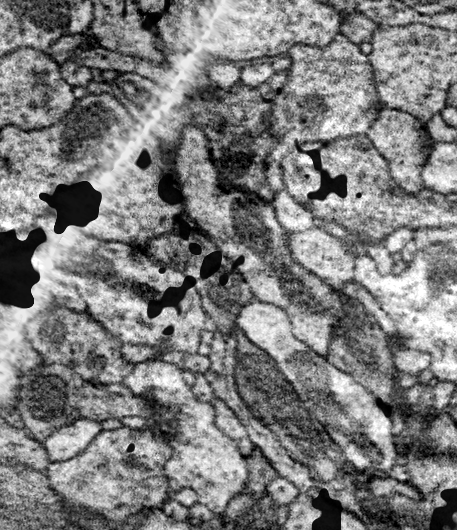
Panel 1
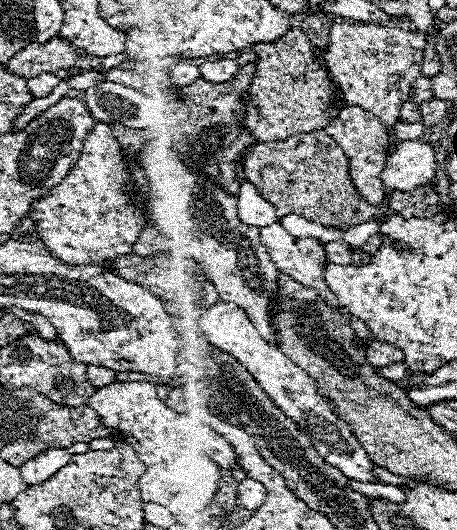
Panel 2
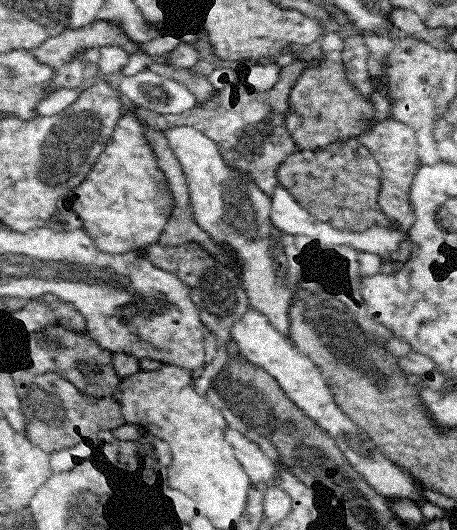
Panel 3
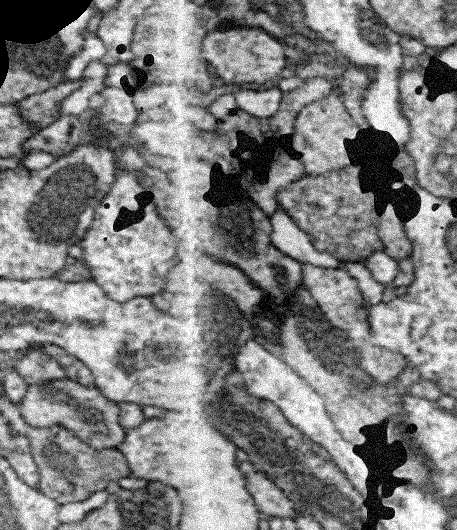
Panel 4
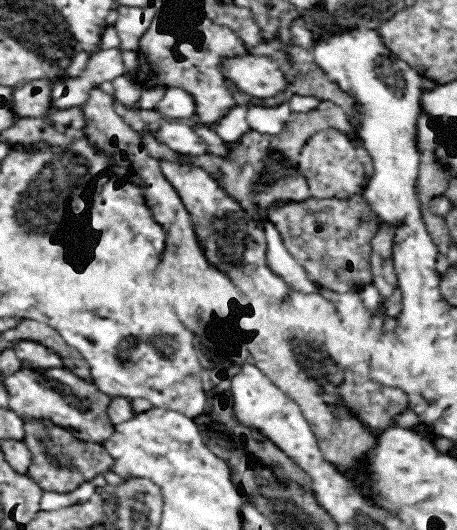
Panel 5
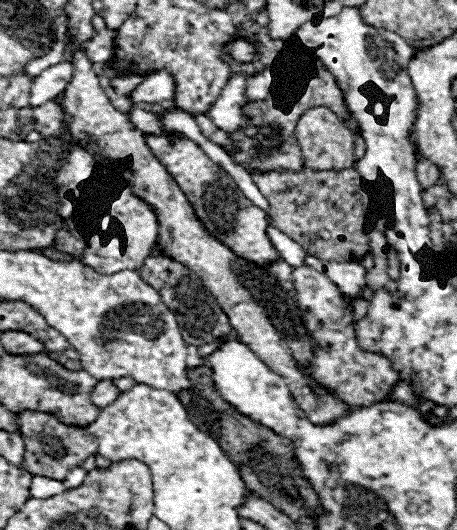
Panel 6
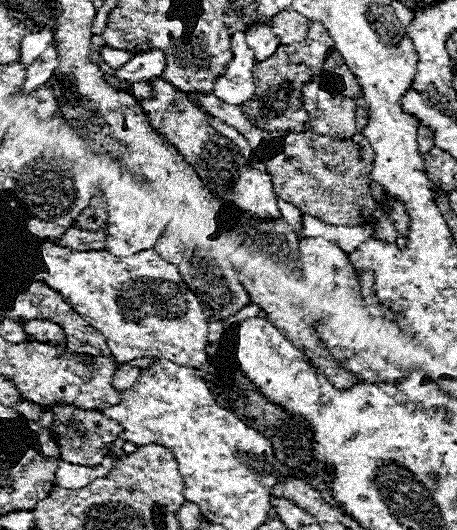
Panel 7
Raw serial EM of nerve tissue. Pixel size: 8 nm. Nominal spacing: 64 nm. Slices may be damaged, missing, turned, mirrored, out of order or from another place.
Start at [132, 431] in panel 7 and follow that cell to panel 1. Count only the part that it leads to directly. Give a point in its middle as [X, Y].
[202, 460]

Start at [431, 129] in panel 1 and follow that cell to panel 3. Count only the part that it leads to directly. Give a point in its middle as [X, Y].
[447, 150]

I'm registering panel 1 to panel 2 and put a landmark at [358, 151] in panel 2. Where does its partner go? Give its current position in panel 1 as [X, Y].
[396, 154]

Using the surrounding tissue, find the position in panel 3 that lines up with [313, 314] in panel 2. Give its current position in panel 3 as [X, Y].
[343, 324]

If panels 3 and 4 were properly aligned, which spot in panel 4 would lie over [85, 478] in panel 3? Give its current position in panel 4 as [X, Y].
[92, 527]

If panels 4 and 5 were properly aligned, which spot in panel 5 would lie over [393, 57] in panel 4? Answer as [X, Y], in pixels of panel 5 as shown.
[402, 93]

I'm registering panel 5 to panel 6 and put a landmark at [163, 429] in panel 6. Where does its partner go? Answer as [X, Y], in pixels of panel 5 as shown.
[175, 450]

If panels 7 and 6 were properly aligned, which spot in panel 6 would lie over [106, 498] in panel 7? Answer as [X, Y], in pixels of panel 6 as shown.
[78, 515]

